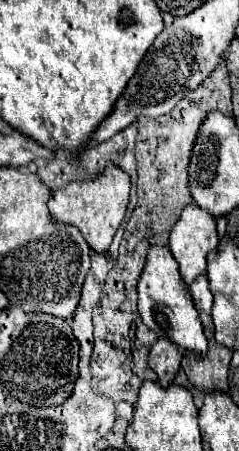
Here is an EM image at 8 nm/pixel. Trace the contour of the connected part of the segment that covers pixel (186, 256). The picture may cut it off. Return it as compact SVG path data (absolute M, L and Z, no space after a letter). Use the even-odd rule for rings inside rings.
M196 204L184 206L170 232L170 250L180 264L180 274L186 284L206 272L206 254L216 246L218 232L214 216Z

